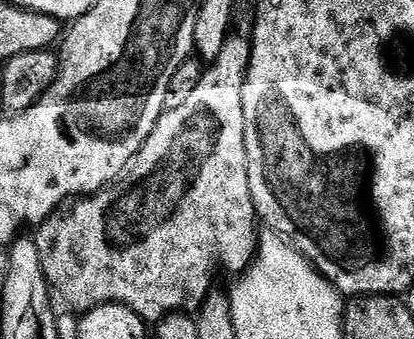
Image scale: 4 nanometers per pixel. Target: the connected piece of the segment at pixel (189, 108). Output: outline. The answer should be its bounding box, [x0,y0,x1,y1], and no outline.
[33,20,261,323]

